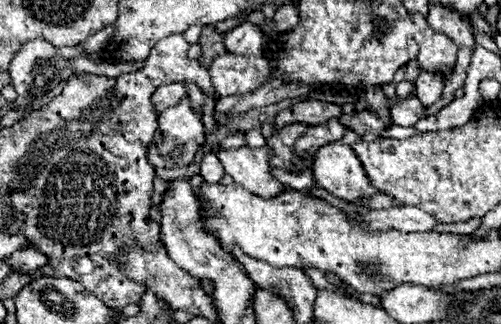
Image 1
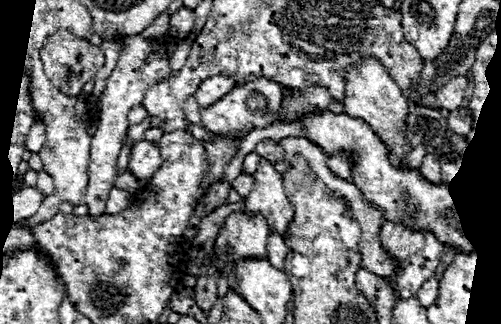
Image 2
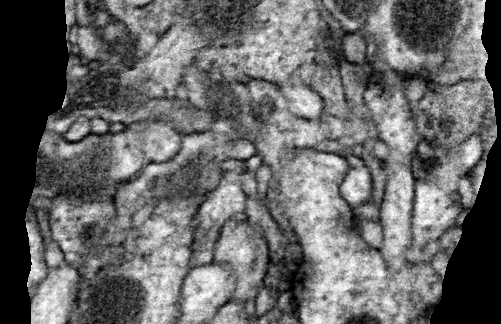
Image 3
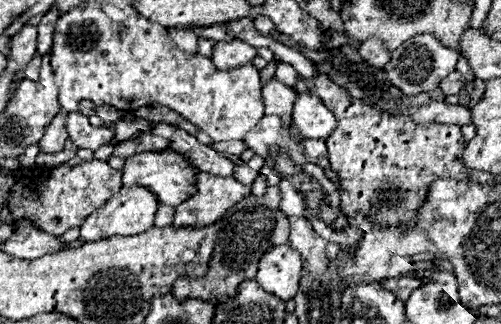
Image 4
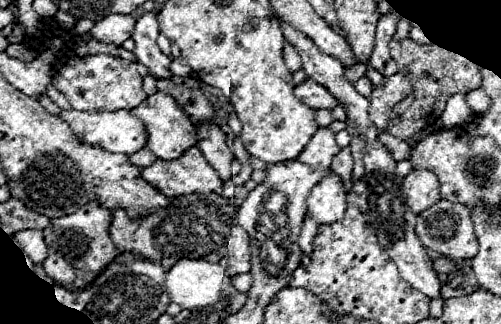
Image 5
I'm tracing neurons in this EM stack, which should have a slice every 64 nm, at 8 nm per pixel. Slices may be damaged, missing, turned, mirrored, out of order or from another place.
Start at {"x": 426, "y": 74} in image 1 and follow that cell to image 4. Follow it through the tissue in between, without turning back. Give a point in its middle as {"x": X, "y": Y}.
{"x": 57, "y": 135}

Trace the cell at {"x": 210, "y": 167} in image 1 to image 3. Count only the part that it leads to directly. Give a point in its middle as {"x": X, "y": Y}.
{"x": 241, "y": 148}

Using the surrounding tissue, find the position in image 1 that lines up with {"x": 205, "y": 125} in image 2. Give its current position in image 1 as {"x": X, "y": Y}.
{"x": 197, "y": 97}

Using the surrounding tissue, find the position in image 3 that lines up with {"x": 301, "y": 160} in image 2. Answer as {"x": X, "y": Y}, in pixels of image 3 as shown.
{"x": 206, "y": 153}

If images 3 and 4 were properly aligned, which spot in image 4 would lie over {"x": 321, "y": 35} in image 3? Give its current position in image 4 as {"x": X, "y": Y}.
{"x": 376, "y": 98}

